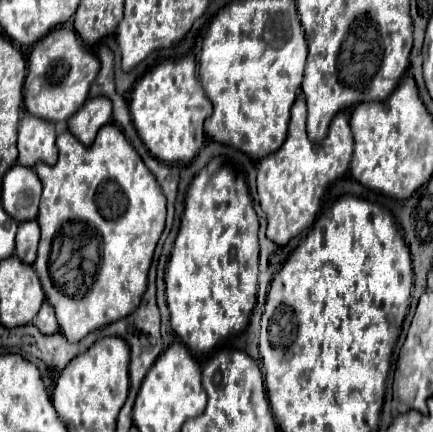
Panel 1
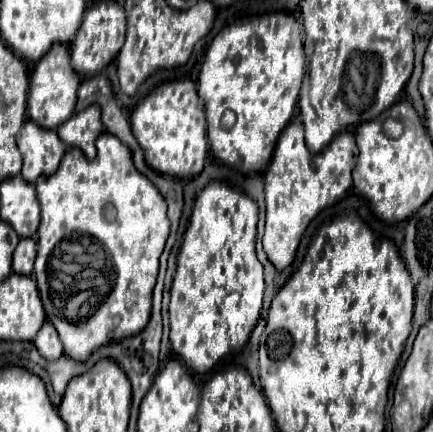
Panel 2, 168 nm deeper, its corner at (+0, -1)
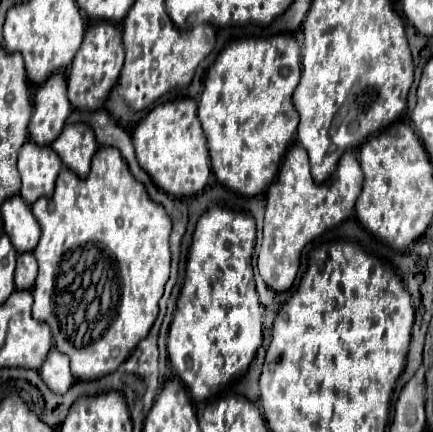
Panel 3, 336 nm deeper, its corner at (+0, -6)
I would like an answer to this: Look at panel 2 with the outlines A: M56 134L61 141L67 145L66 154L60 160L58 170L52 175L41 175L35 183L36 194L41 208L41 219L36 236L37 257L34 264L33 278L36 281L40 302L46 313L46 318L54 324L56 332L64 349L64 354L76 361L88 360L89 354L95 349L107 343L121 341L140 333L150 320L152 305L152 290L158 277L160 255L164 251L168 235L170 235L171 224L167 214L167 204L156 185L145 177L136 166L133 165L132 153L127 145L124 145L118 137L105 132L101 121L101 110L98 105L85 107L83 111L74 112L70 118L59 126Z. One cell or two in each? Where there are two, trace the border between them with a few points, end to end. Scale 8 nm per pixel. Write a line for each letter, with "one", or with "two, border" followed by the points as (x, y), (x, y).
A: two, border (104, 132), (94, 142), (96, 152), (91, 159), (87, 158), (76, 147), (67, 146)

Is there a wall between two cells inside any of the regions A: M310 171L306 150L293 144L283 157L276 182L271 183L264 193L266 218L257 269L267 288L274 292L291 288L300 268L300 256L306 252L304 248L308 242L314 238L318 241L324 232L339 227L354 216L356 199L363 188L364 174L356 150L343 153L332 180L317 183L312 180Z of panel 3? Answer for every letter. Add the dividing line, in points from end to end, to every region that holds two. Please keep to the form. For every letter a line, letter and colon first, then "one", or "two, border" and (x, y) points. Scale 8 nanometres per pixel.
A: one

